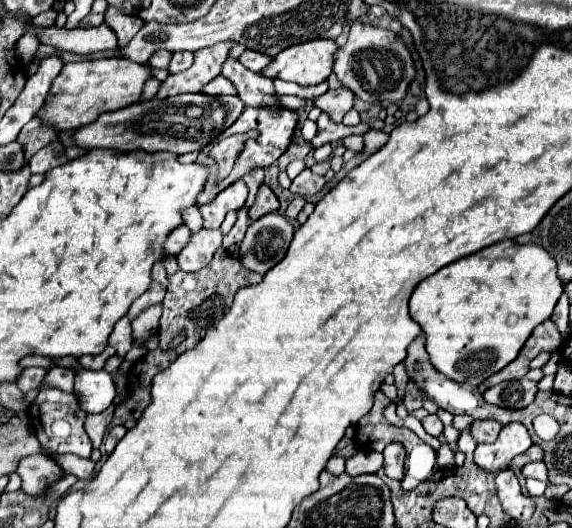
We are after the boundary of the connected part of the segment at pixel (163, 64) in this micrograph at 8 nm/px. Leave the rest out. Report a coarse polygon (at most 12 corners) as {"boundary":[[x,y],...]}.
{"boundary":[[156,51],[148,59],[152,67],[166,69],[172,53]]}

